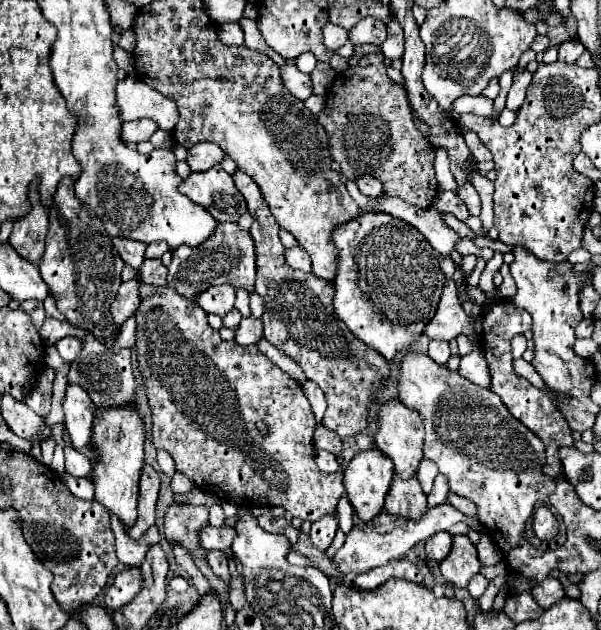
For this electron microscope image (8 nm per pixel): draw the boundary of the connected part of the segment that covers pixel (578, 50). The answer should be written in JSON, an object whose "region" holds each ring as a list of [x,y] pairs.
{"region":[[[564,41],[558,49],[558,59],[564,63],[576,63],[576,59],[584,53],[584,45],[580,41]]]}

